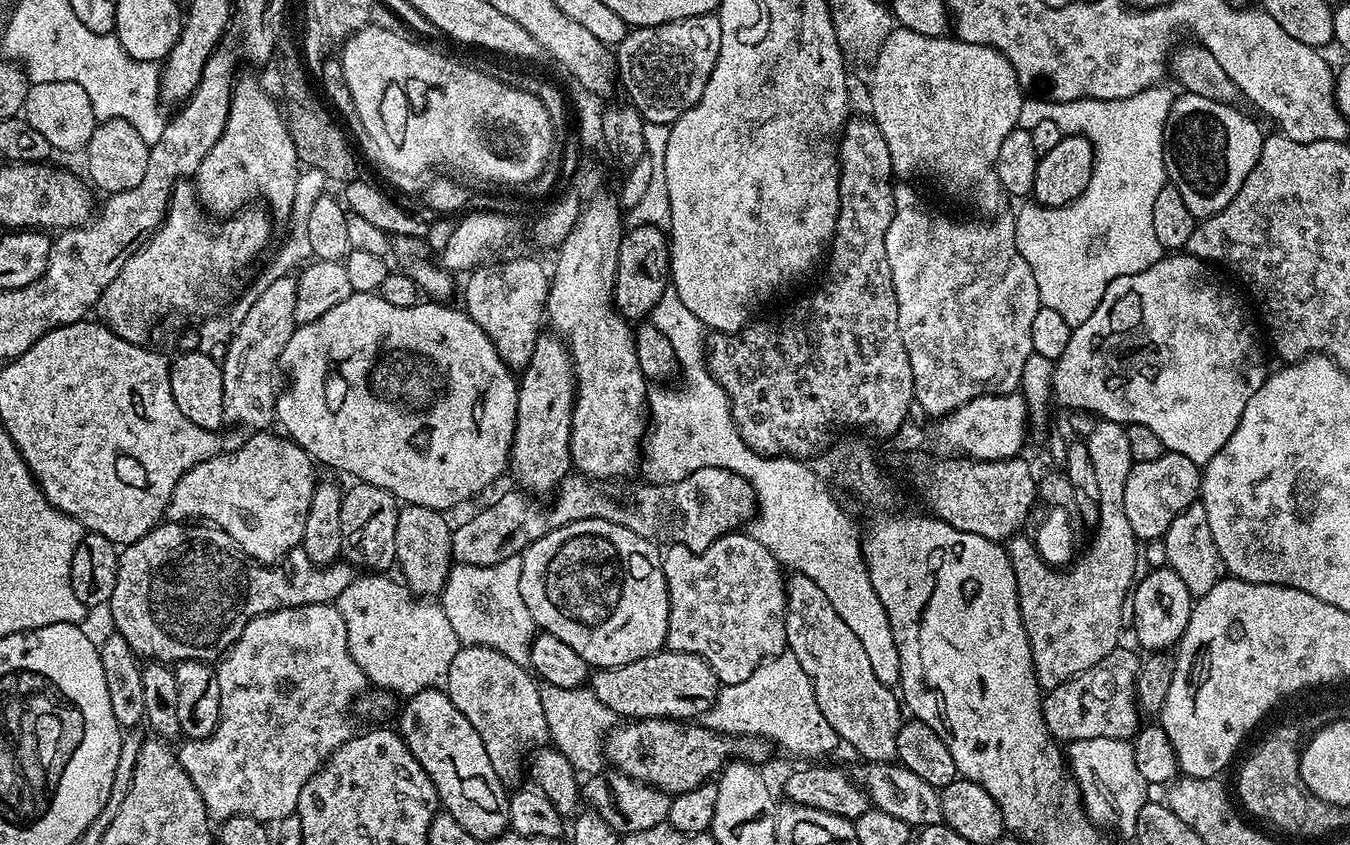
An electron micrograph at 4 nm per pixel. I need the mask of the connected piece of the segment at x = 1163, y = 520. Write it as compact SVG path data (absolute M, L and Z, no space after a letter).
M1167 450L1162 458L1154 458L1154 462L1133 463L1126 478L1126 519L1130 521L1137 541L1159 540L1167 534L1174 518L1191 504L1197 503L1201 475L1201 465Z

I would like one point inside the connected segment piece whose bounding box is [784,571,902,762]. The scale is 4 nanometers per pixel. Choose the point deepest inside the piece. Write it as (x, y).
(864, 712)

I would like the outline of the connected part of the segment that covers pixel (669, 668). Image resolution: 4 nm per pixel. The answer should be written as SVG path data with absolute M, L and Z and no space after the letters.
M661 650L655 652L653 656L647 656L638 662L630 662L626 666L595 669L590 676L590 687L598 698L598 702L602 702L602 706L615 712L617 717L647 718L659 716L684 722L689 718L703 717L704 713L709 712L716 705L716 696L722 685L717 680L712 667L698 654Z

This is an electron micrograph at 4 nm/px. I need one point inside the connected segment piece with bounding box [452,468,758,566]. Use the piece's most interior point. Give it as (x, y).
(697, 510)

